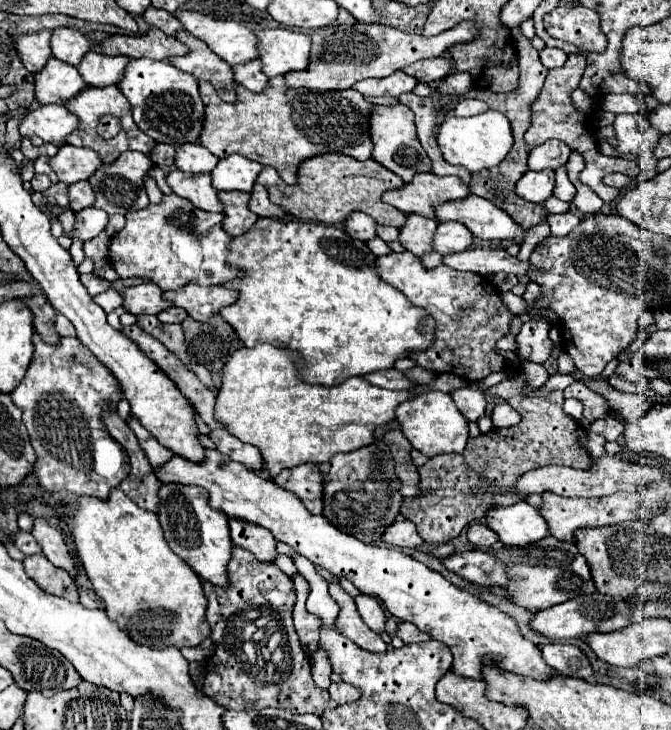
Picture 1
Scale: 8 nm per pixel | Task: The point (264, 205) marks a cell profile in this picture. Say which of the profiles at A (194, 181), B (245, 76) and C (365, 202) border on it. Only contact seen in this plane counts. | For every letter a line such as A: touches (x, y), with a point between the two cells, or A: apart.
A: apart
B: apart
C: touches (269, 197)

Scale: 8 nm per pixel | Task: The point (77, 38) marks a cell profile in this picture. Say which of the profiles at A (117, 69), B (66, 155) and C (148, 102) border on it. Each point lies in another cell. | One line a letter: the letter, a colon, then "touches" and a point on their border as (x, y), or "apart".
A: touches (84, 56)
B: apart
C: apart

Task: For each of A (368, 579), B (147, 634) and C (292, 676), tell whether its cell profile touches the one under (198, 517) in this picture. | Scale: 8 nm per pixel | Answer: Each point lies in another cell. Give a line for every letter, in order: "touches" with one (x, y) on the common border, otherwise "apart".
A: touches (206, 493)
B: touches (173, 550)
C: touches (226, 572)

